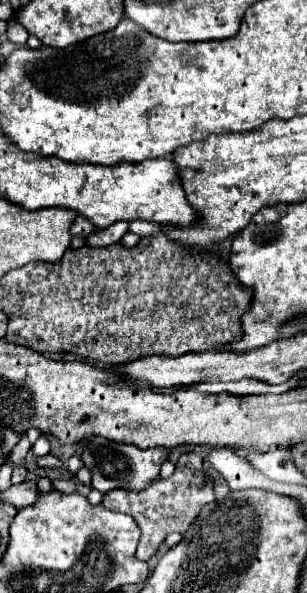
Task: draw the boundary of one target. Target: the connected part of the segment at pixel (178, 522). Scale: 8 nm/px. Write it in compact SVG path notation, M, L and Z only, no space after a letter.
M188 452L188 454L180 456L180 460L176 464L176 472L170 478L156 480L146 490L140 490L140 492L112 490L112 492L104 494L102 504L108 510L130 514L138 522L138 526L142 530L142 538L140 538L136 554L140 560L148 560L170 532L186 532L190 528L190 524L194 522L194 518L198 516L200 508L214 502L214 490L212 490L214 480L212 480L212 476L208 476L204 472L202 466L204 466L202 456L196 452Z

